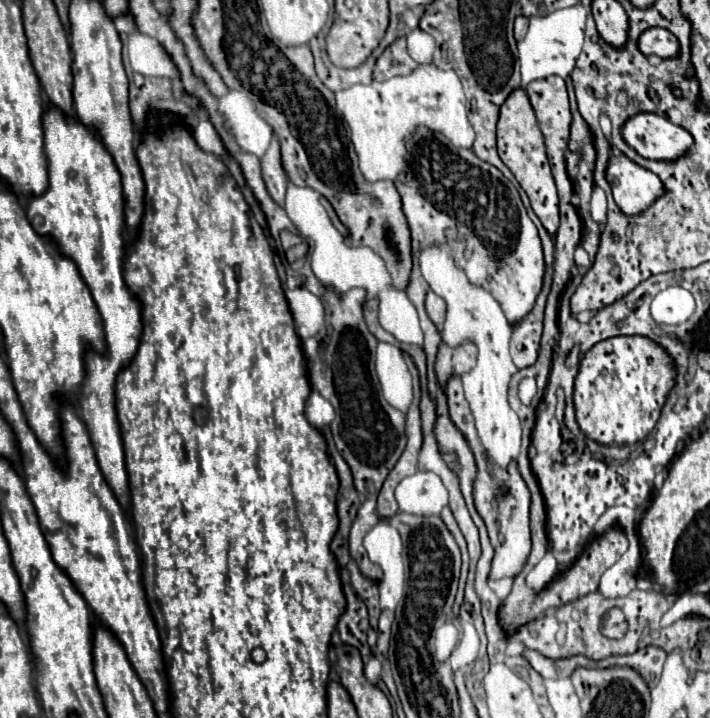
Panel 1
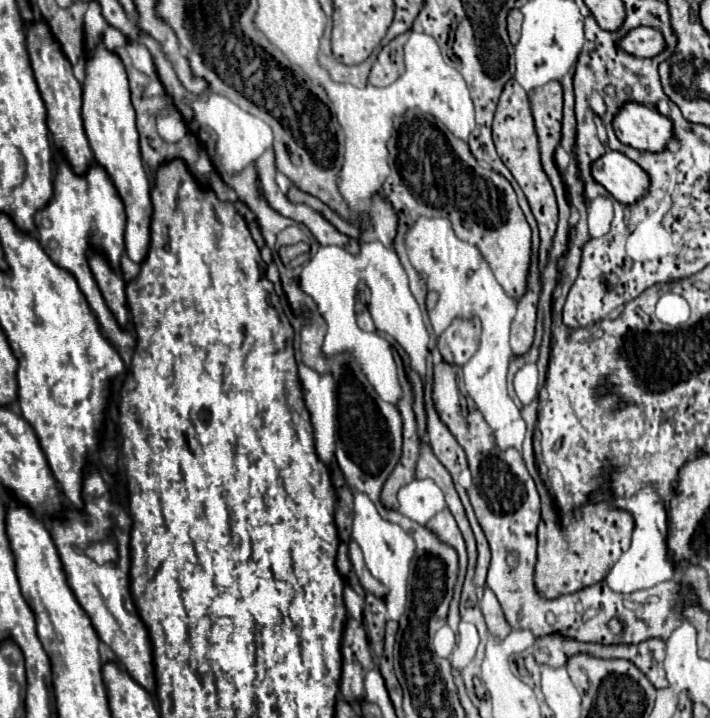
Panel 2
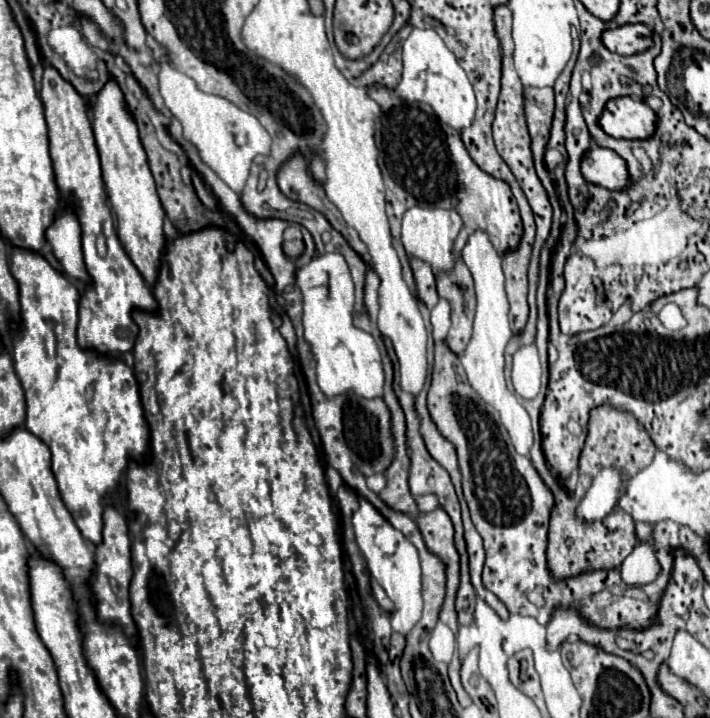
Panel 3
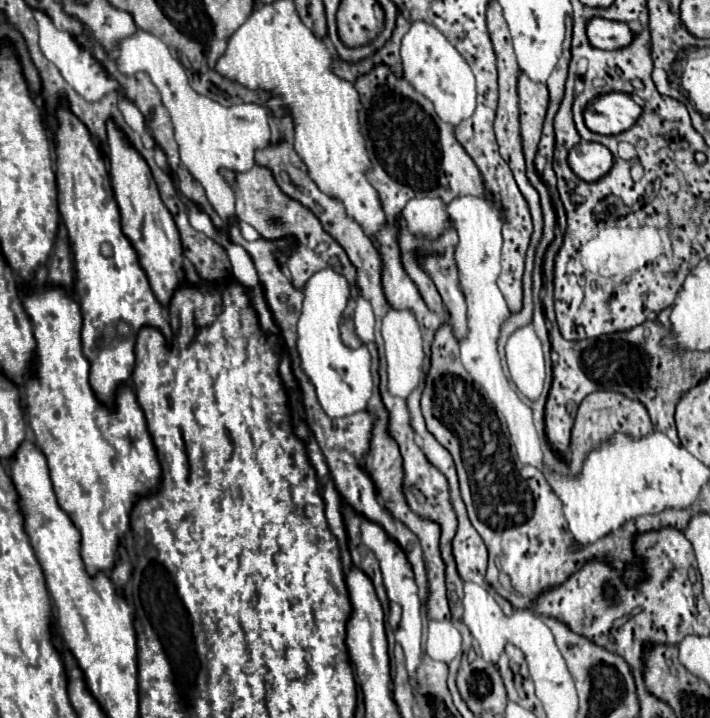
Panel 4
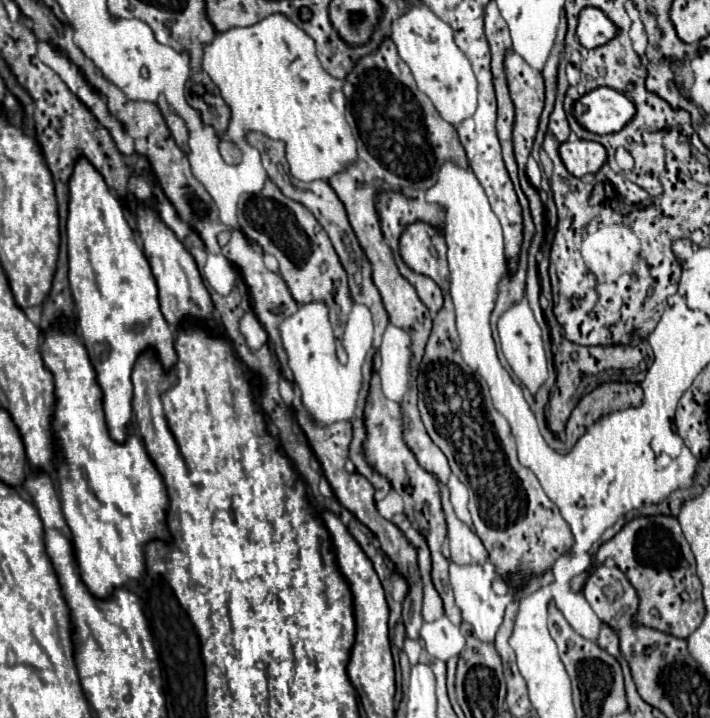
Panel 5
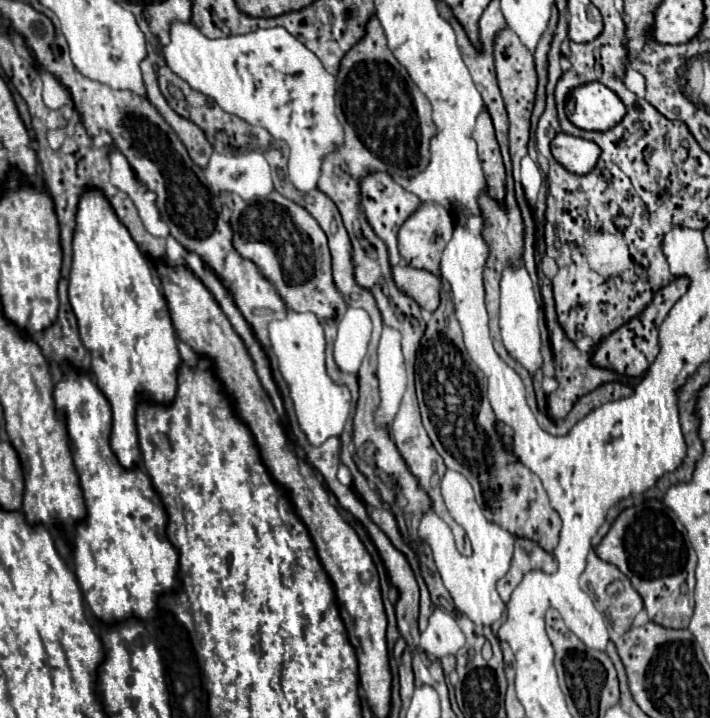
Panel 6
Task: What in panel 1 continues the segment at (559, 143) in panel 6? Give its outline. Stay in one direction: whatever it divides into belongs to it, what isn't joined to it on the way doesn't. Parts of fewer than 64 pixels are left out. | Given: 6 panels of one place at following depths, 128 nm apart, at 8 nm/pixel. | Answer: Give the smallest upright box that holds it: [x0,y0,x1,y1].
[606,154,664,214]

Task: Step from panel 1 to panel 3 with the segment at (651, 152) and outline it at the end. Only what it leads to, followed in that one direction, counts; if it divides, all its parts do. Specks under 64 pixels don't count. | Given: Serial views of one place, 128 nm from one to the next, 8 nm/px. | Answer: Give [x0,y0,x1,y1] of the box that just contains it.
[598,96,656,140]

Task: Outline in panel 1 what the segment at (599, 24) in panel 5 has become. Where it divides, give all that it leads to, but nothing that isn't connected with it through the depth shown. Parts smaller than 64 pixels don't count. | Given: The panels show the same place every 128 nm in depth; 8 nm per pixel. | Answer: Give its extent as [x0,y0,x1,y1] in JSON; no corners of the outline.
[638,28,678,58]

